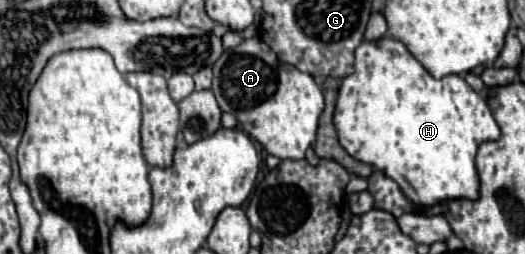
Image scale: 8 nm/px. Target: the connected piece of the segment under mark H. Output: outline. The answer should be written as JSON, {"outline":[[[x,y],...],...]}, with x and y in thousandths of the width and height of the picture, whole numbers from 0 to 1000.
{"outline":[[[737,142],[718,165],[691,165],[676,197],[676,283],[657,299],[646,346],[638,504],[650,575],[665,614],[730,669],[733,693],[760,724],[768,772],[794,811],[829,811],[832,795],[848,787],[909,787],[909,583],[920,559],[950,543],[950,496],[928,417],[924,378],[909,370],[870,291],[836,315],[825,307],[760,157]]]}

